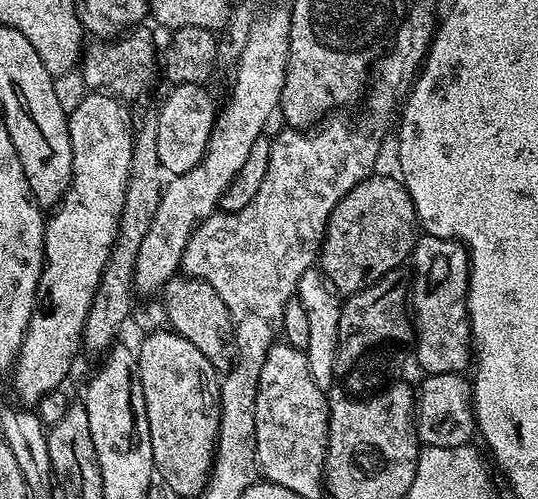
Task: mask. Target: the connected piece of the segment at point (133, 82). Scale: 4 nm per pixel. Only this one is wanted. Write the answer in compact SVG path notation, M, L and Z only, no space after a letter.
M135 27L113 39L94 39L85 46L80 58L82 81L90 91L105 91L127 103L135 103L154 85L154 72L160 69L160 49L154 46L154 37L146 27Z

